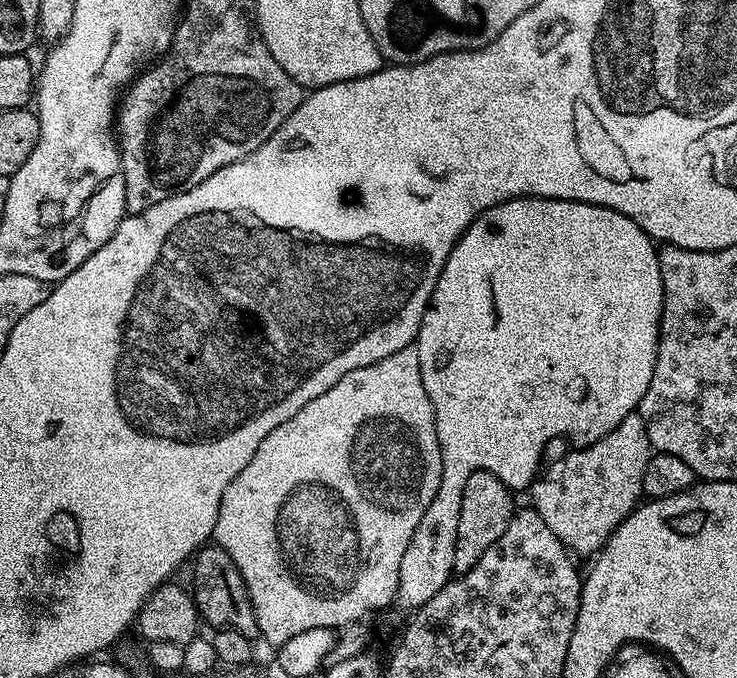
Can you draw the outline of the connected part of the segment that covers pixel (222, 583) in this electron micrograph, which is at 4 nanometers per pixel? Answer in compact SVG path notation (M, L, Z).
M205 546L196 553L191 561L192 584L190 591L196 601L196 610L200 613L205 625L213 624L213 629L233 628L242 634L255 637L258 633L258 622L254 618L254 606L248 597L246 582L234 566L234 558L226 550L215 546Z

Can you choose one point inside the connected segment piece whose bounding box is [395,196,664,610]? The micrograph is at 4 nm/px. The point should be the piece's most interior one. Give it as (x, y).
(545, 322)

